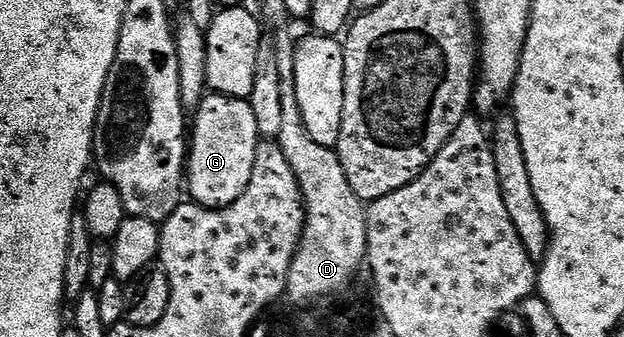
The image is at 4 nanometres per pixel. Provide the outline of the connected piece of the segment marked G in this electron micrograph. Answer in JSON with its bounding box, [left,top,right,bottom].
[186,93,262,212]

